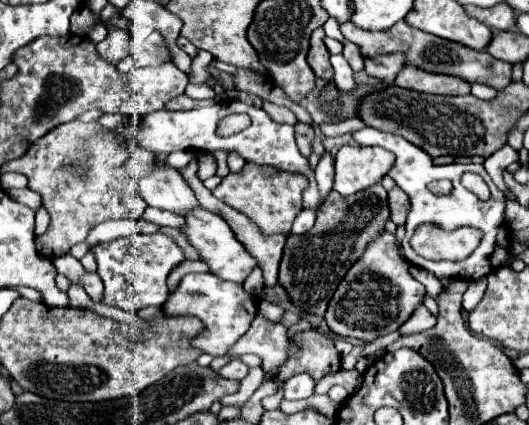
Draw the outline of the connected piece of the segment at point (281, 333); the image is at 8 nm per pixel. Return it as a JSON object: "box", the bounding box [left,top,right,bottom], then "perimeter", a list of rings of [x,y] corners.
{"box":[227,316,287,372],"perimeter":[[[255,316],[253,326],[229,348],[227,356],[257,354],[263,358],[263,370],[269,372],[287,360],[287,348],[287,328],[283,324],[265,320],[263,316]]]}

